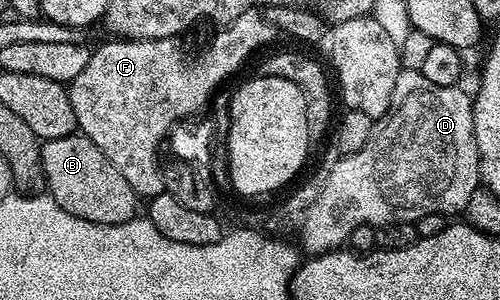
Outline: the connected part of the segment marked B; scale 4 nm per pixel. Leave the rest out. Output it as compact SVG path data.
M75 133L42 143L42 172L46 178L45 190L68 213L89 223L116 225L135 218L140 204L132 185L120 177L120 169L104 157L104 153L91 139Z

